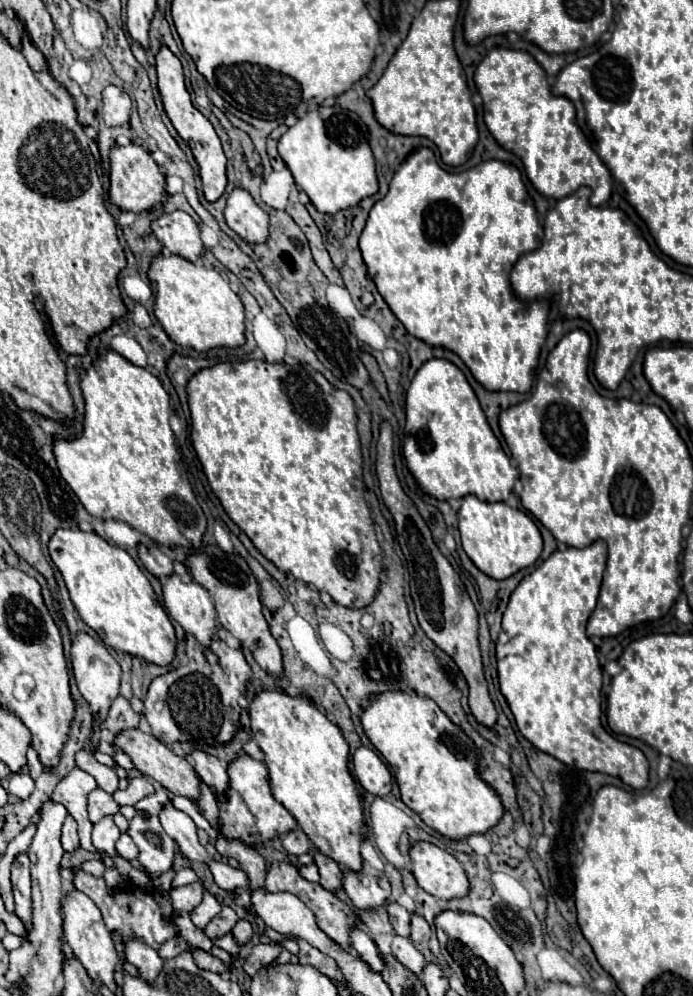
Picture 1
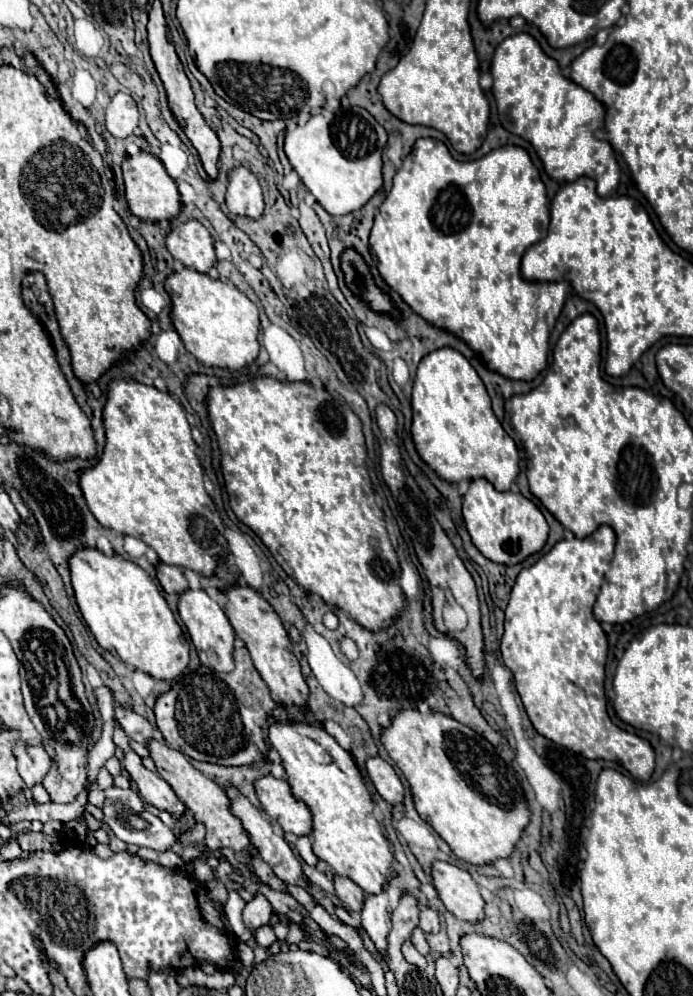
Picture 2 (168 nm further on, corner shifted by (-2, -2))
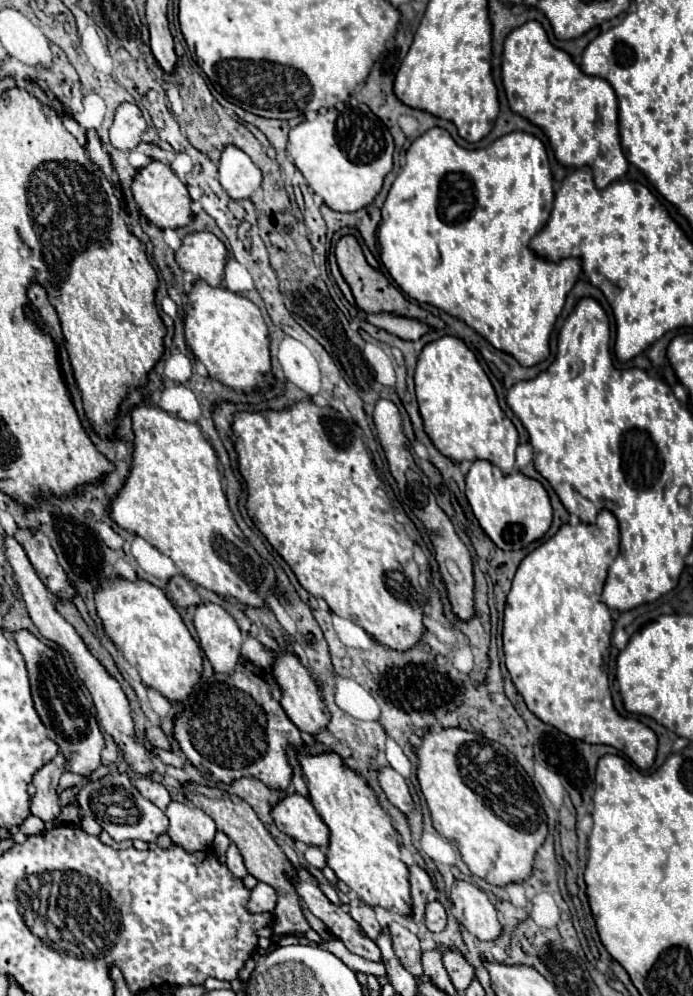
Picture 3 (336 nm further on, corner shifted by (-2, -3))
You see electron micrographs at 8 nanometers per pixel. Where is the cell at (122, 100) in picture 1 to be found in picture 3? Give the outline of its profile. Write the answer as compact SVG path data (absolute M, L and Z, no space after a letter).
M121 104L115 112L115 122L109 130L111 144L119 150L133 150L141 142L141 134L147 130L147 122L135 104Z

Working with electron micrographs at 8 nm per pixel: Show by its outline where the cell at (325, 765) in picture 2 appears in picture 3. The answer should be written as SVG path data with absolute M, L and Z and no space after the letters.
M333 752L319 756L299 754L299 762L309 784L311 802L331 830L329 846L325 850L327 866L365 904L411 916L413 902L409 892L409 870L401 860L397 830L393 828L389 814L377 804L373 790L361 776L345 768L343 760Z

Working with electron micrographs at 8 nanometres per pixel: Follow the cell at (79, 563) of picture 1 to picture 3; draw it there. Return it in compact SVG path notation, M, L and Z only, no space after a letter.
M115 578L109 584L101 584L95 592L95 604L105 634L123 652L125 660L137 668L143 684L161 692L169 702L187 700L201 680L203 656L165 592L145 580L129 582L125 578Z

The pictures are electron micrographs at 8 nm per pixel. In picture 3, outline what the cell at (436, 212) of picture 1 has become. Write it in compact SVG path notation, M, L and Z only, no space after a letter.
M431 128L409 146L405 166L381 208L381 262L409 298L445 310L477 330L493 348L511 354L523 366L535 366L549 356L551 330L563 310L567 292L581 276L579 258L551 262L529 248L531 238L549 218L553 196L547 148L537 136L509 132L487 148L467 150L445 128Z

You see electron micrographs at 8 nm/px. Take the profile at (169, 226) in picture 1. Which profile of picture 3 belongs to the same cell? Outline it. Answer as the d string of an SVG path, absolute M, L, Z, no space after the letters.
M193 232L183 238L175 260L181 270L195 274L209 286L219 286L227 264L225 244L211 232Z

